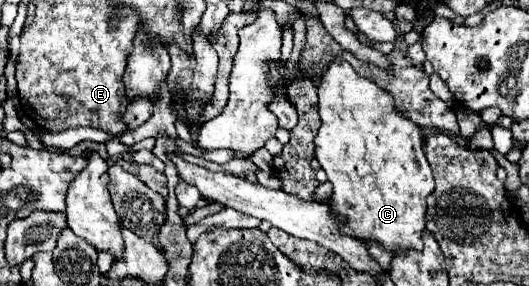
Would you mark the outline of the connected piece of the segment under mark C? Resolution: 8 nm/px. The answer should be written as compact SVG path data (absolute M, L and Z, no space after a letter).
M334 57L334 61L320 77L318 113L322 127L316 135L316 159L326 171L328 181L334 185L330 209L346 217L342 233L364 241L376 239L388 251L410 247L422 249L420 233L426 227L426 197L434 191L434 179L432 169L424 157L424 139L420 127L394 107L394 97L390 97L390 93L386 93L374 81L358 75L342 57Z

